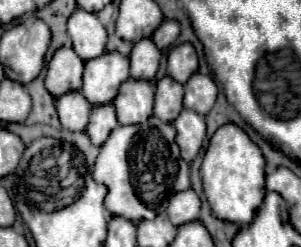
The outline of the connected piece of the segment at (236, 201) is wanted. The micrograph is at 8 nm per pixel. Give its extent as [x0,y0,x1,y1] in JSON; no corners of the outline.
[202,125,264,225]

